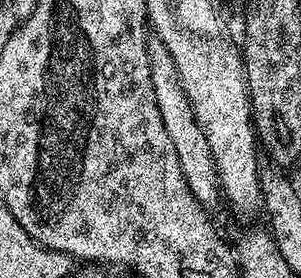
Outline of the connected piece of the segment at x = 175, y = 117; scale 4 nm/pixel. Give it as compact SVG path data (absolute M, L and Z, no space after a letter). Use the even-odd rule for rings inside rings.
M156 35L149 38L147 59L151 63L151 87L155 91L155 103L159 103L159 115L163 115L163 127L167 127L167 135L175 147L175 156L179 158L183 179L187 179L187 187L191 187L191 195L195 195L197 202L206 211L213 211L217 200L220 202L223 197L221 182L217 179L211 147L207 147L207 135L203 135L203 127L199 127L195 119L195 111L187 99L187 91L183 91L179 71L175 68L175 59L171 59L171 51L167 51L167 47Z

